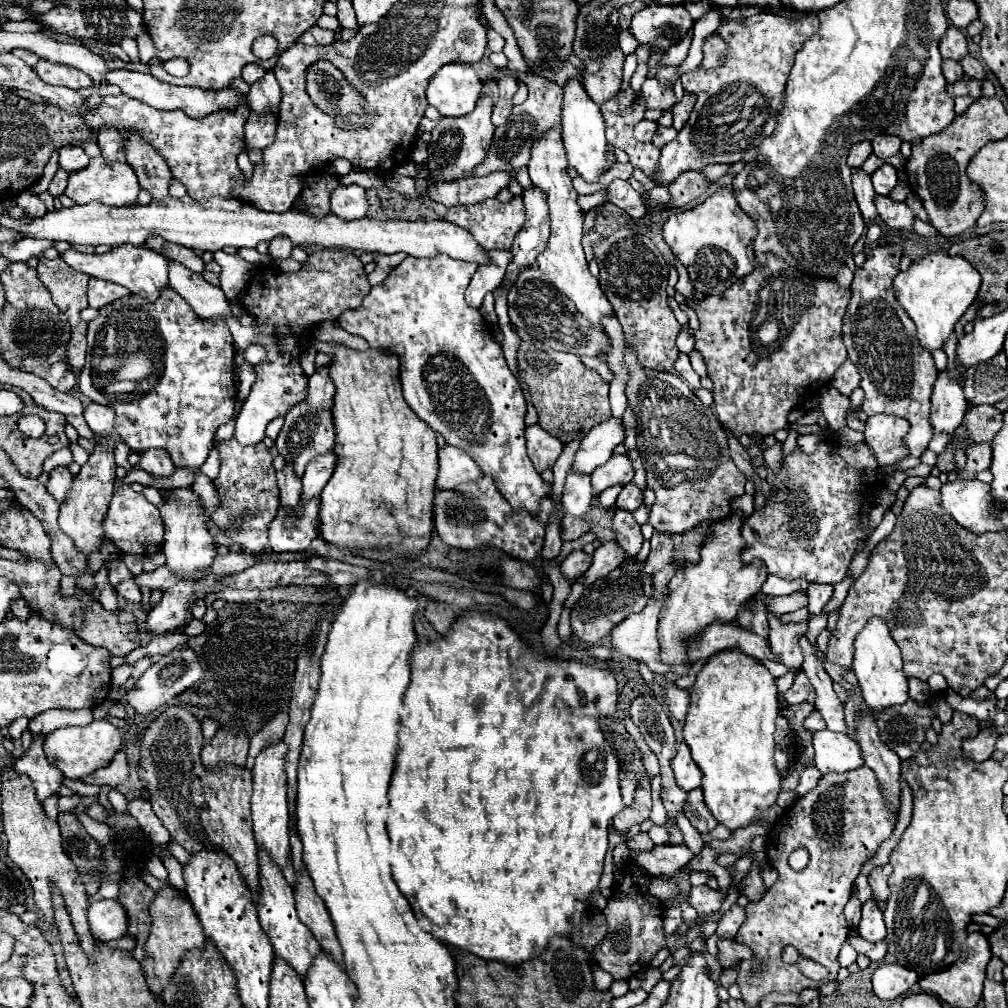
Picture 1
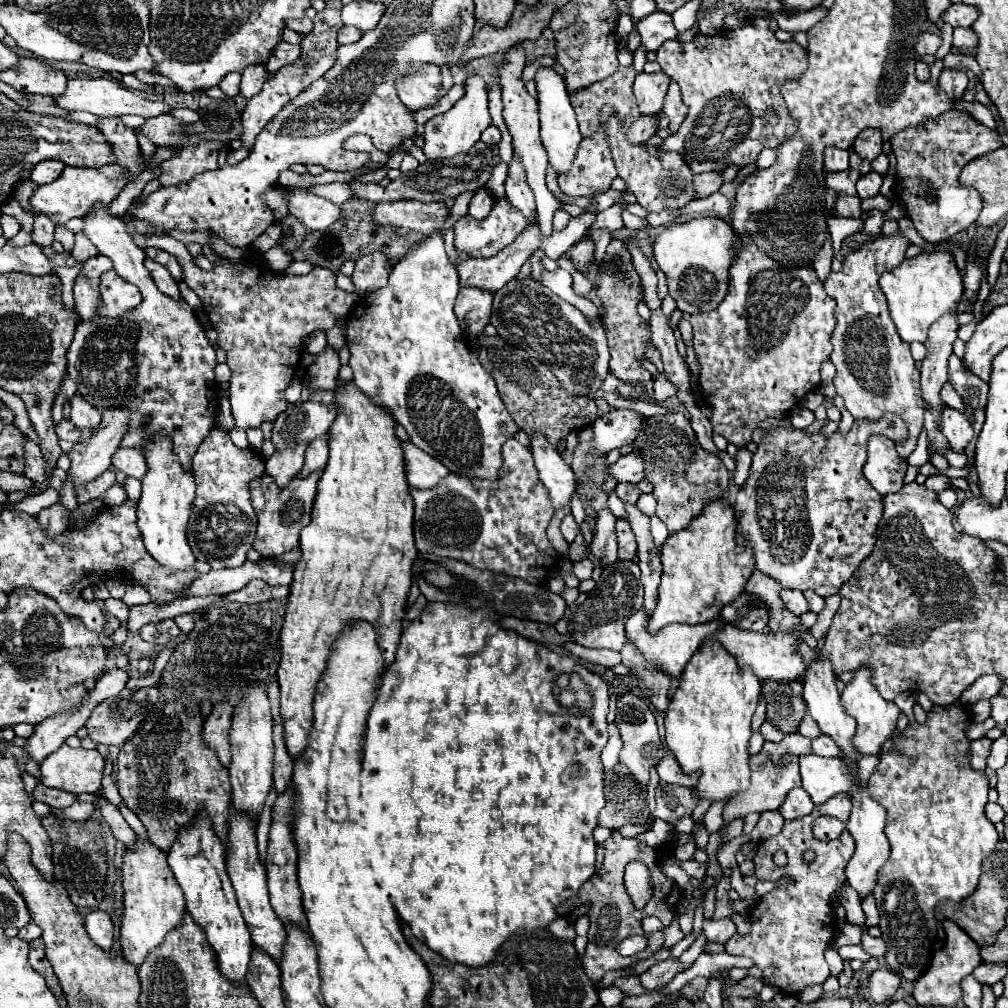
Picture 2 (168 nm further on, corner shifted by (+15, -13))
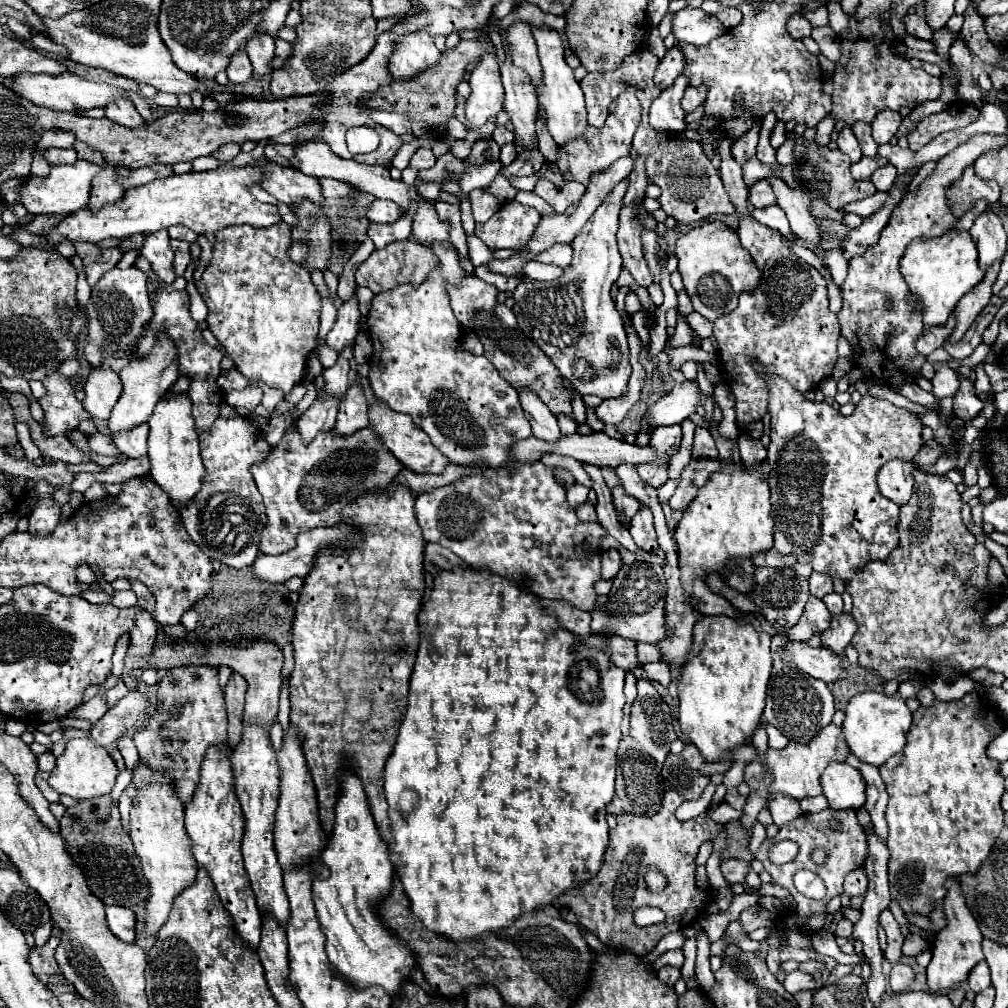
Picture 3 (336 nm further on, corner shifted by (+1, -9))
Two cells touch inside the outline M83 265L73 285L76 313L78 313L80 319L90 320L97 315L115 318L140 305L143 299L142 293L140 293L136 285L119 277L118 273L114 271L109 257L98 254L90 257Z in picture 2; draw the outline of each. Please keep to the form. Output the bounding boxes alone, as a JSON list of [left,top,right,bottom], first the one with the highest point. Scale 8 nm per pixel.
[[74,255,113,320],[100,269,143,318]]

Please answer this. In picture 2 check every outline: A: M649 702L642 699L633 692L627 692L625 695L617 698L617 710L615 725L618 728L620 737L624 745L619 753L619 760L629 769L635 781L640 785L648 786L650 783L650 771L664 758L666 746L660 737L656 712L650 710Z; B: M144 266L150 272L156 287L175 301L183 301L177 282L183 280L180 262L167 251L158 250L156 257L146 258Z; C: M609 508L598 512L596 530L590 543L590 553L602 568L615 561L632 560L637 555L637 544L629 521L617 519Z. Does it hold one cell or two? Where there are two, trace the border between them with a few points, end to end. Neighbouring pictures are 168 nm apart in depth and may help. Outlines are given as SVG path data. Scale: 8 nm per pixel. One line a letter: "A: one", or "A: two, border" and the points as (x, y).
A: one
B: two, border (152, 260), (159, 262), (177, 281)
C: two, border (616, 517), (614, 530), (616, 534), (616, 556), (618, 559)

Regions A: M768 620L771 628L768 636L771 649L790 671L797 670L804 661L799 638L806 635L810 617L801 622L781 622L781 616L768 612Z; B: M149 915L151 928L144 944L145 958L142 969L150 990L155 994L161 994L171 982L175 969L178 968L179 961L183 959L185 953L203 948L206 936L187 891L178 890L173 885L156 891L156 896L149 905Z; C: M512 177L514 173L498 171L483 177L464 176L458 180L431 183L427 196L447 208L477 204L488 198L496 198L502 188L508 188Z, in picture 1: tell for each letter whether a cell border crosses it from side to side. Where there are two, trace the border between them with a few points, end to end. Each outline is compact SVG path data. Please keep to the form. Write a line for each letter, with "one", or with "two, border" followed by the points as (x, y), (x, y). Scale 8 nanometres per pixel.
A: one
B: one
C: one

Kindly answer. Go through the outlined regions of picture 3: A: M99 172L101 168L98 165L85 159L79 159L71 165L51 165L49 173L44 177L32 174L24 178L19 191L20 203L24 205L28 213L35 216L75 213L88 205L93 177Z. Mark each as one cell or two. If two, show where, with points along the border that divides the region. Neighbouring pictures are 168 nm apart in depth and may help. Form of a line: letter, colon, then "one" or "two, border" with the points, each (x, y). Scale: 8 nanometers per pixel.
A: one

